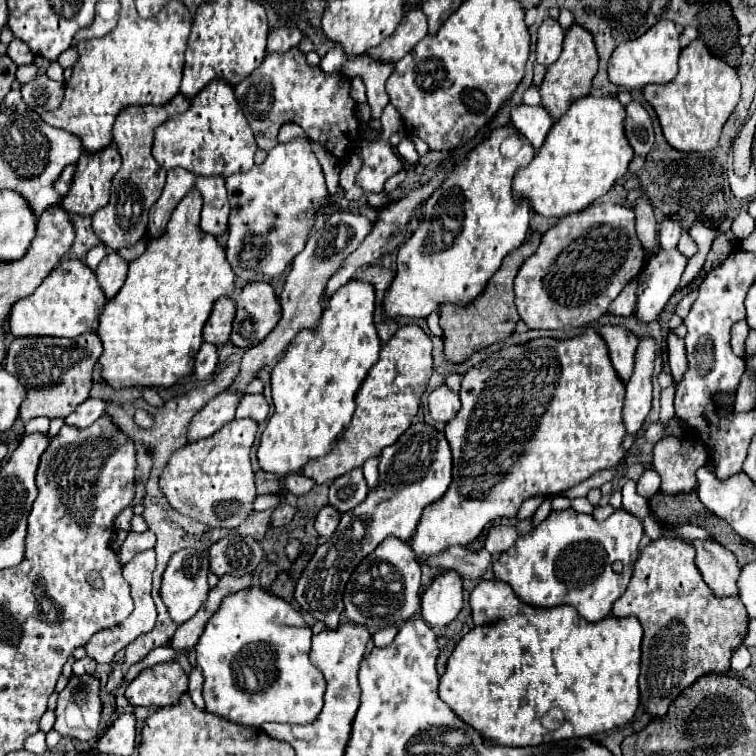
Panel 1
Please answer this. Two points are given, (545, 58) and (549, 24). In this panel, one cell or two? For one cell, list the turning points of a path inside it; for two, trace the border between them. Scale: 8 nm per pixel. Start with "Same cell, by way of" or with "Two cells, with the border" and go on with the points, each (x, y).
Same cell, by way of (541, 57)

